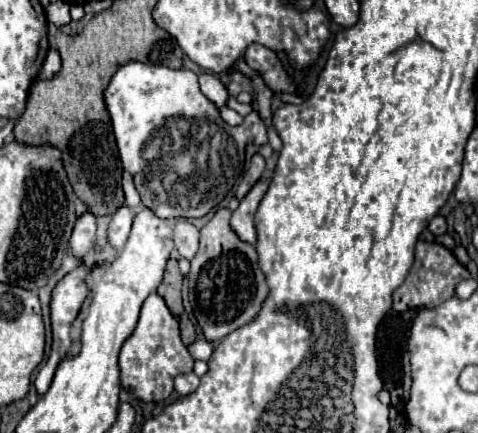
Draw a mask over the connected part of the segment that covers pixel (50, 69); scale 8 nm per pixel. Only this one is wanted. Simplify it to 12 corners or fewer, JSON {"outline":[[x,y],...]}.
{"outline":[[55,49],[47,53],[37,77],[51,79],[61,69],[61,57]]}

